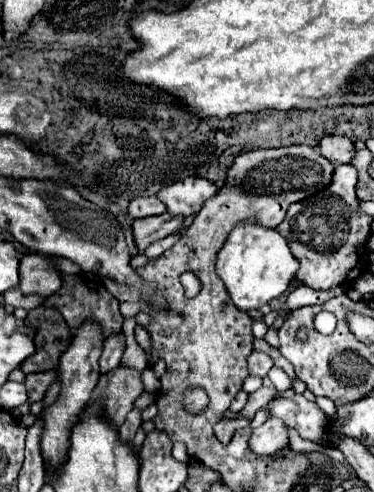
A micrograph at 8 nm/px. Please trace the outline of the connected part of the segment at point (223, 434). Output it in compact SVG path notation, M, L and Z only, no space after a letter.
M223 416L215 426L213 426L213 430L215 430L215 436L217 436L217 440L221 442L221 444L229 444L231 442L231 438L233 438L233 432L235 430L239 430L239 428L245 428L250 425L251 421L246 418L227 418L227 416Z

